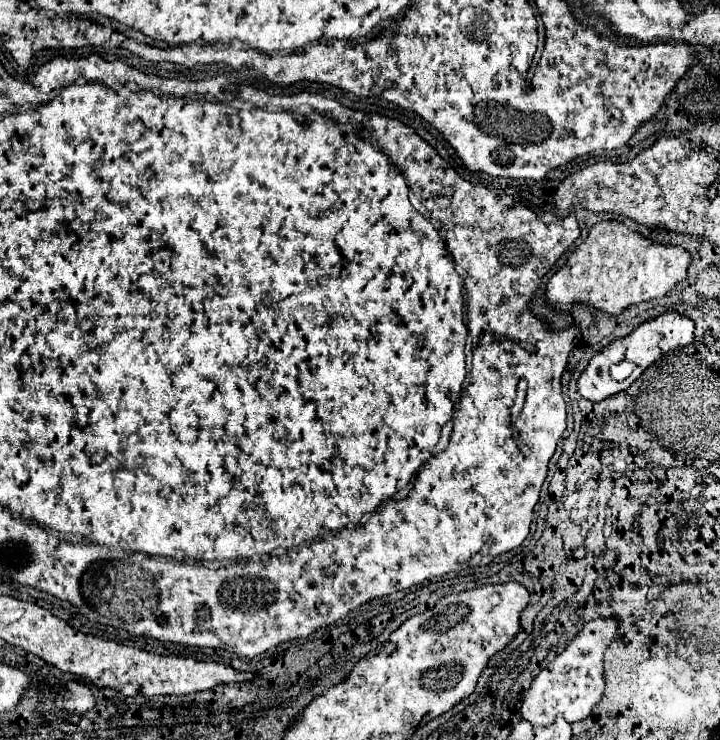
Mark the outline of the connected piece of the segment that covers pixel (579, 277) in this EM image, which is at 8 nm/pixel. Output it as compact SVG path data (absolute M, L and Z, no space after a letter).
M621 221L597 223L587 239L569 253L567 263L549 279L547 299L559 311L571 309L575 303L593 305L605 313L617 315L625 307L641 301L659 299L687 277L691 253L681 245L663 245L643 237Z

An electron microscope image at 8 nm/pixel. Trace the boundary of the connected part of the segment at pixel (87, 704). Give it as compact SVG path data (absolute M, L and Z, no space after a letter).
M71 681L71 683L67 683L67 689L69 689L67 691L69 699L65 701L65 709L67 711L85 713L95 705L95 697L91 695L91 691L85 685L81 685L77 681Z

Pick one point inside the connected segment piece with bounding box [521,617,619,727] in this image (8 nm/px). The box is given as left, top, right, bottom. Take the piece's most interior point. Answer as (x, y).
(569, 687)

